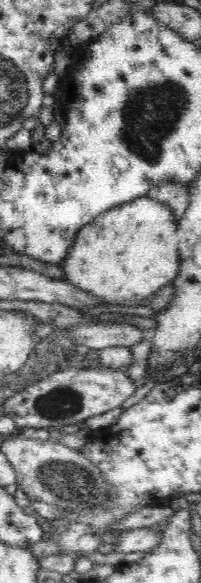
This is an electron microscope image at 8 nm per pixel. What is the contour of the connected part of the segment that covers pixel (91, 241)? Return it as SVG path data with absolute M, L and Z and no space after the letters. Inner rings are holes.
M141 196L127 203L121 204L120 206L112 207L103 213L100 213L90 224L84 225L75 236L74 242L71 244L69 251L67 252L67 257L65 261L61 263L60 267L63 270L64 280L67 283L72 283L82 289L83 291L88 291L93 293L95 297L98 297L104 303L109 303L109 305L125 305L125 307L135 307L141 306L141 303L145 303L149 297L153 297L159 289L163 289L165 285L169 283L174 283L174 279L177 277L180 268L180 253L178 252L179 238L177 237L177 225L175 225L175 216L171 212L169 206L164 203L157 202L152 198L147 196Z

